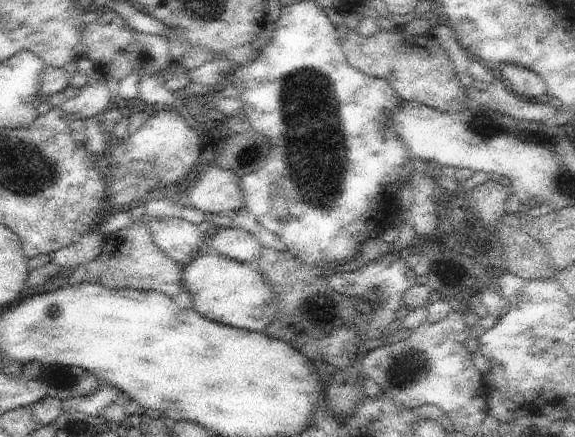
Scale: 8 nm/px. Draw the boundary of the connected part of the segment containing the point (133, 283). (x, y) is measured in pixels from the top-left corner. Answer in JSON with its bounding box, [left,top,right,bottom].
[85,221,184,298]

